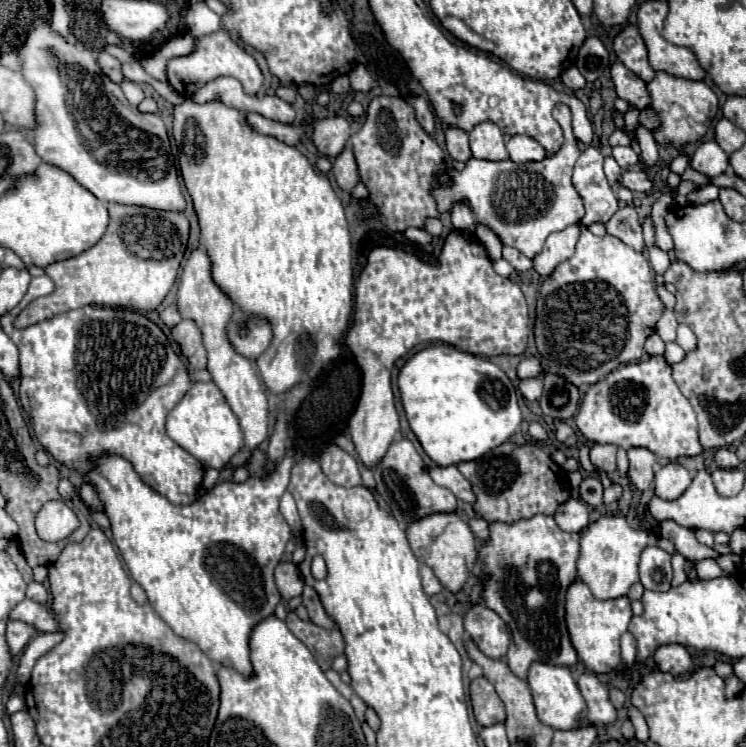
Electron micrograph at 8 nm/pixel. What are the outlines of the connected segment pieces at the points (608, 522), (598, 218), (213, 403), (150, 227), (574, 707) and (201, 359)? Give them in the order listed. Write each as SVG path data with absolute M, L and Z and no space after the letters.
M637 512L637 526L633 528L625 516L603 516L597 522L591 522L585 530L581 530L581 554L577 560L577 578L583 580L597 600L611 600L625 596L633 584L637 584L637 566L639 556L647 546L665 548L665 552L673 554L675 546L661 538L659 534L647 530L643 526L645 512Z
M589 146L579 156L579 160L575 164L575 170L573 170L573 186L577 188L579 196L585 202L585 216L581 220L585 226L589 226L593 222L603 222L605 224L619 210L619 200L617 200L613 188L609 186L609 182L607 182L607 178L603 174L603 156L601 156L601 152L597 148Z
M195 382L183 400L167 416L167 434L205 468L221 470L243 448L243 432L237 416L213 382Z
M109 204L109 226L105 236L83 254L45 268L45 272L55 282L55 292L33 300L25 310L21 310L13 322L15 328L39 324L85 304L155 310L175 284L179 264L187 248L187 238L189 220L183 212Z
M533 662L527 674L527 684L531 688L531 696L537 708L537 716L543 724L559 730L571 730L581 724L581 716L585 710L585 702L579 694L579 688L565 666L553 666L553 664L541 664Z
M181 320L173 328L173 338L179 342L181 352L185 354L185 358L195 370L201 370L207 366L207 352L201 340L201 332L193 320Z

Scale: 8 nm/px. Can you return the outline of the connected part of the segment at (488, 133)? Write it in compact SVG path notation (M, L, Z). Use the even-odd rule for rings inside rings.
M481 122L469 134L469 144L473 158L483 160L507 160L509 154L505 150L505 140L497 124Z

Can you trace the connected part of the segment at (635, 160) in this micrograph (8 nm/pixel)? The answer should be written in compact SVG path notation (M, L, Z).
M617 146L617 148L613 148L613 158L617 160L617 164L621 168L631 168L631 166L639 164L639 154L631 146Z

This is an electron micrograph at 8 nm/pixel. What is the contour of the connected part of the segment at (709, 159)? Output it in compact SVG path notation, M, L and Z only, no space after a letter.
M715 140L703 142L691 156L691 168L695 168L697 172L701 172L709 178L723 174L727 170L727 166L729 166L729 156Z

